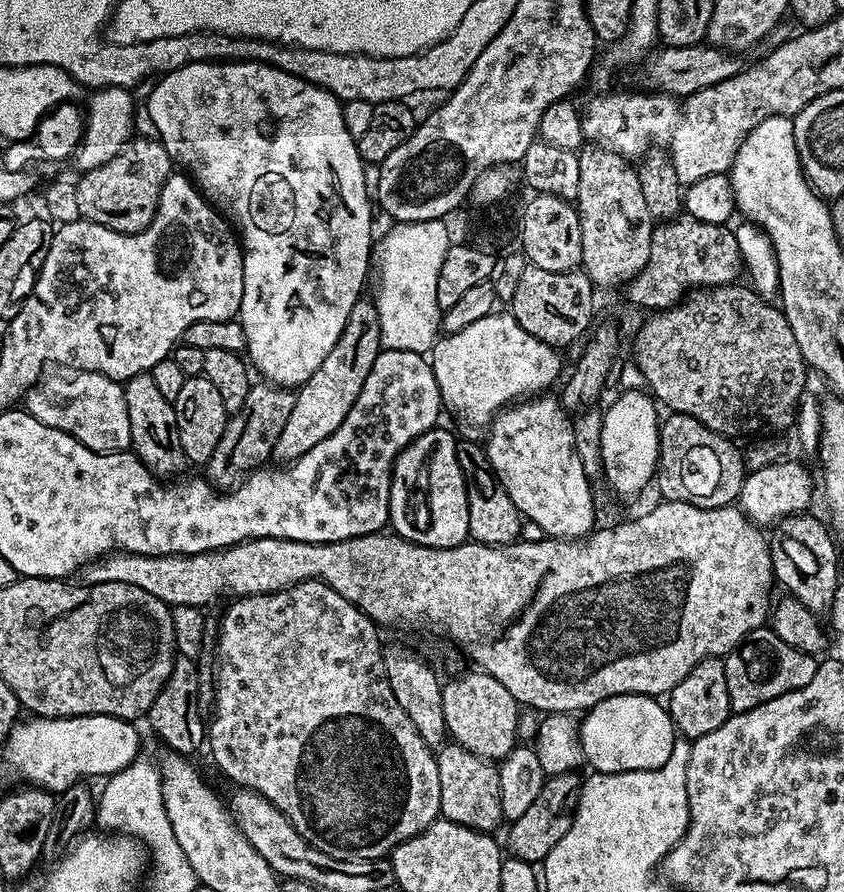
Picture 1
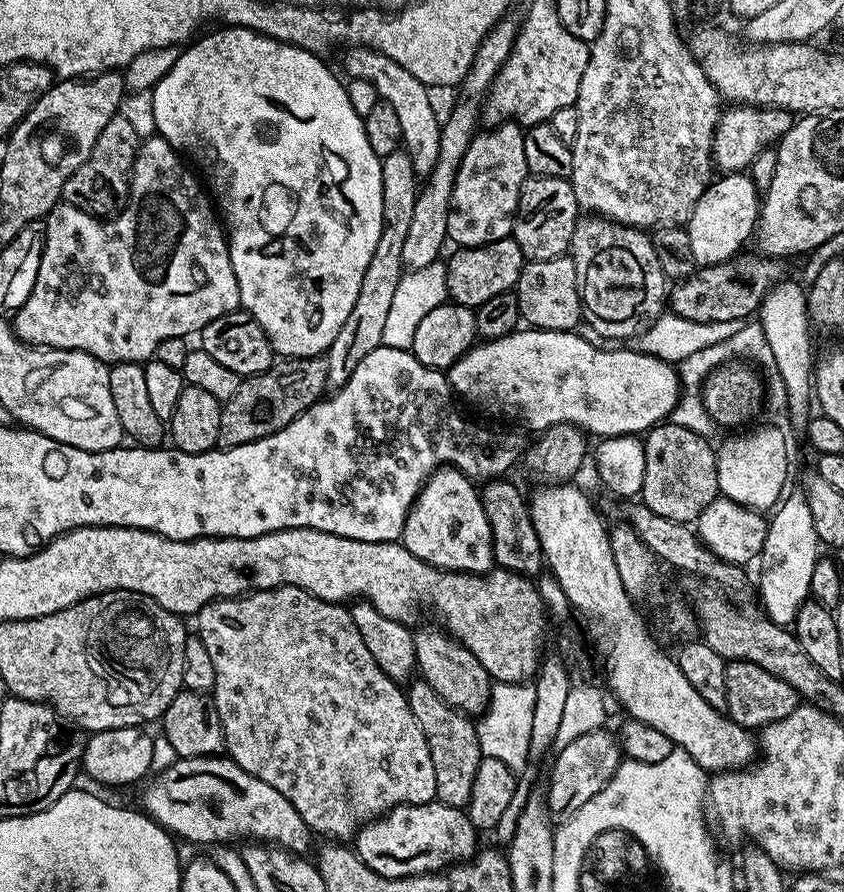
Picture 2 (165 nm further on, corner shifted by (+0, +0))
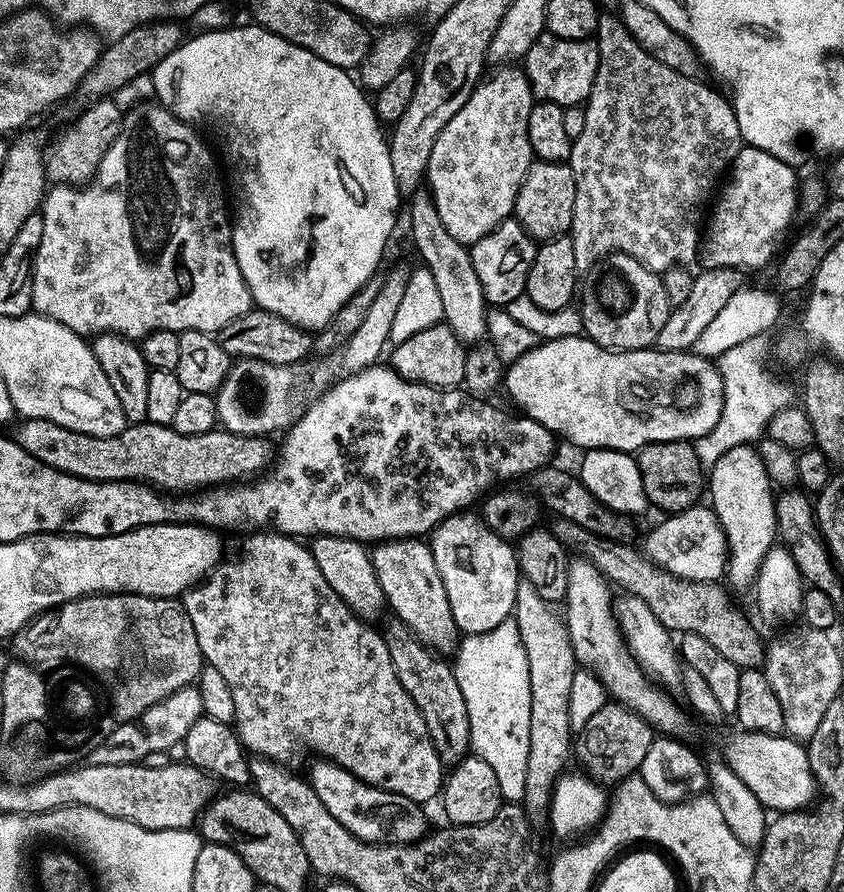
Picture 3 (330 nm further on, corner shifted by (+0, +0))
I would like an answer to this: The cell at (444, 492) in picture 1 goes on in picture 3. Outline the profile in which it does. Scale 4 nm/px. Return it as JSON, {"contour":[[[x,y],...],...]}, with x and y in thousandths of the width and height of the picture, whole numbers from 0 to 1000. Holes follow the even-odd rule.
{"contour":[[[551,572],[527,581],[519,591],[512,593],[509,613],[514,621],[514,631],[519,635],[519,643],[524,643],[524,657],[528,657],[528,670],[533,670],[538,697],[545,703],[546,710],[569,713],[572,709],[584,709],[594,703],[598,698],[596,695],[608,689],[611,663],[618,647],[610,613],[582,596],[568,577],[558,578],[559,576]]]}

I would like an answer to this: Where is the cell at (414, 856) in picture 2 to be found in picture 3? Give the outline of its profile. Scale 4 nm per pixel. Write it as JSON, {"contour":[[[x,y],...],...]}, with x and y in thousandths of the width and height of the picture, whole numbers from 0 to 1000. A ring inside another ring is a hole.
{"contour":[[[383,850],[371,851],[371,857],[363,864],[365,880],[382,895],[382,904],[435,946],[492,946],[501,942],[509,925],[502,916],[504,907],[492,901],[486,895],[476,895],[476,890],[459,888],[451,883],[429,877],[415,863],[400,859],[393,852]]]}

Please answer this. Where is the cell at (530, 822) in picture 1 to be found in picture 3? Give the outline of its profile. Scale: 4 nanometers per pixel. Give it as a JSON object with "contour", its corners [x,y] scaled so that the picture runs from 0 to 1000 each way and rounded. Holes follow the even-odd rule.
{"contour":[[[718,787],[709,800],[704,800],[680,830],[680,852],[688,857],[691,869],[712,881],[733,880],[735,876],[752,870],[761,859],[761,850],[770,841],[775,817],[755,798],[741,794],[733,787]]]}

